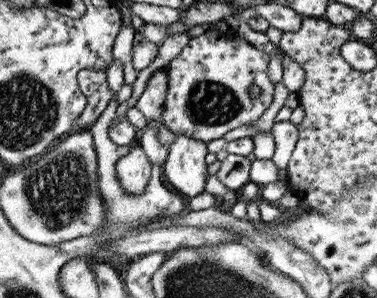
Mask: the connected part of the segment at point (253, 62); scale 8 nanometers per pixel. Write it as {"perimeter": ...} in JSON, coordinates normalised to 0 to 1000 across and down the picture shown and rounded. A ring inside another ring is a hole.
{"perimeter":[[[546,101],[504,128],[435,228],[443,262],[427,386],[435,426],[456,450],[488,446],[538,480],[584,463],[626,426],[679,426],[679,406],[724,329],[727,282],[706,255],[711,205],[711,181],[589,101]],[[663,289],[690,295],[684,326],[663,326]]]}

